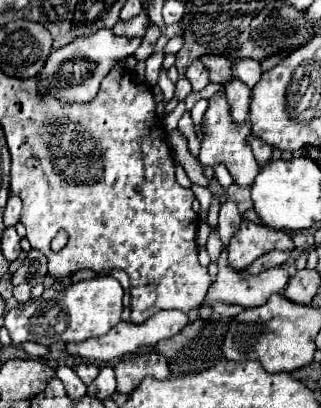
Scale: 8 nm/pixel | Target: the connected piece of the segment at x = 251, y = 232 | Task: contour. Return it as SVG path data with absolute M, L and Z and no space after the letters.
M243 221L239 231L233 235L229 243L229 263L235 269L247 269L257 257L273 251L273 249L293 249L291 235L269 229L267 225L255 225L251 221Z

